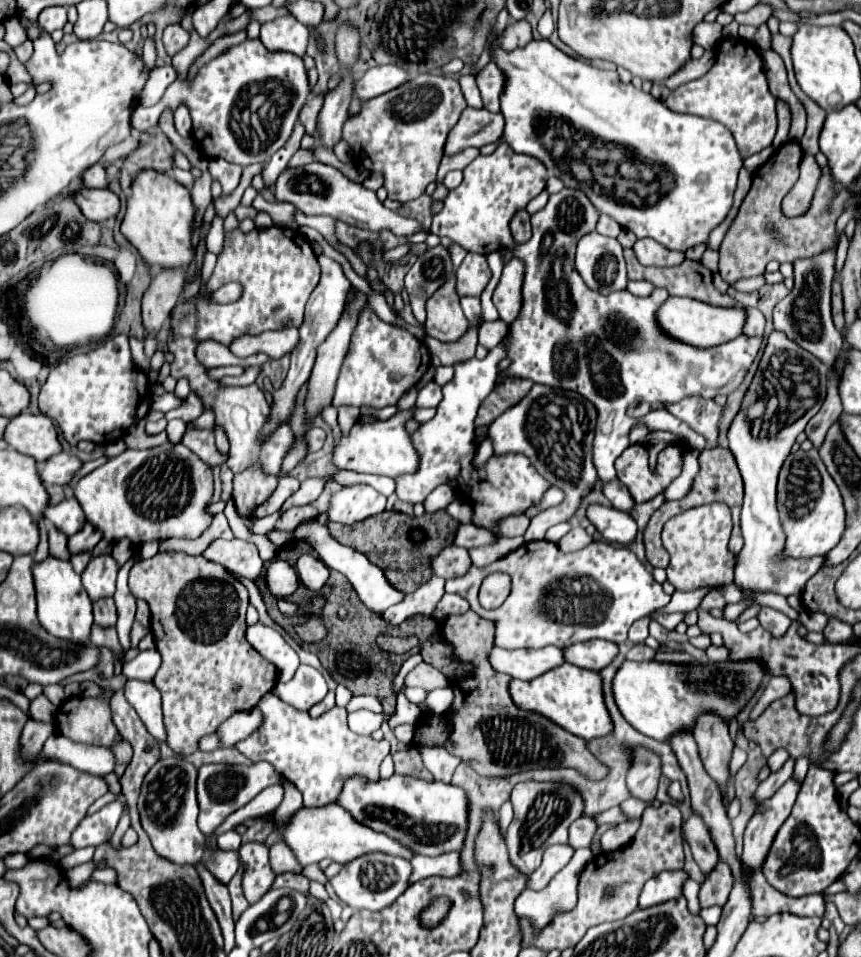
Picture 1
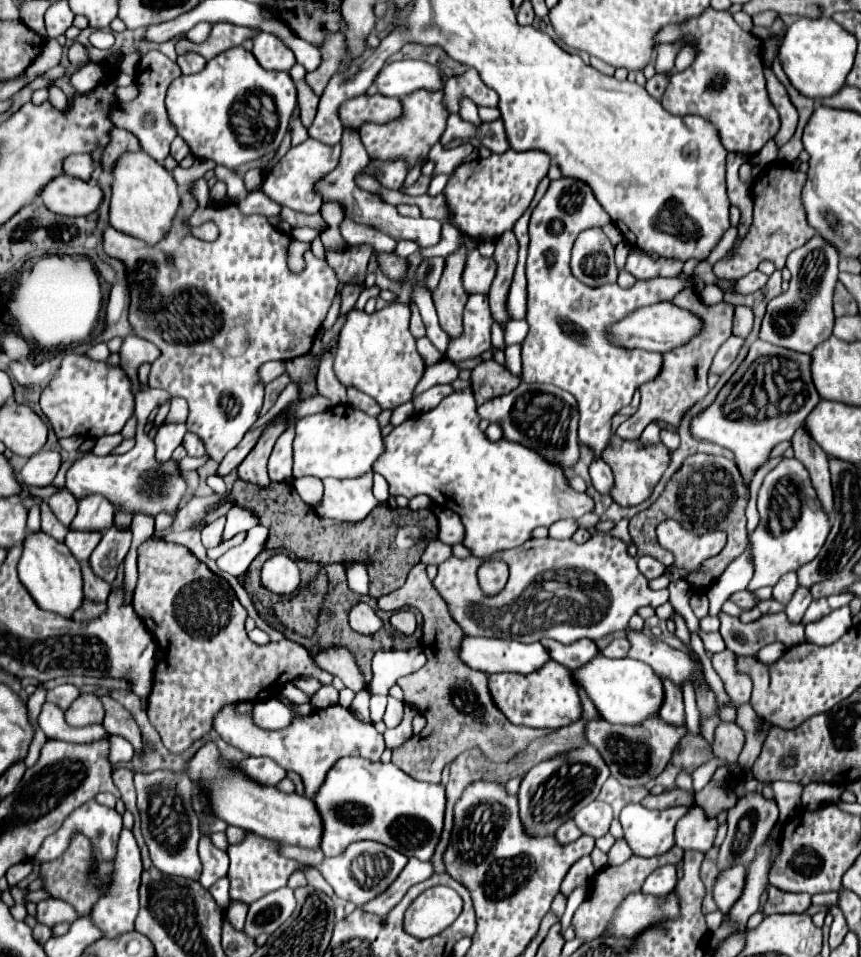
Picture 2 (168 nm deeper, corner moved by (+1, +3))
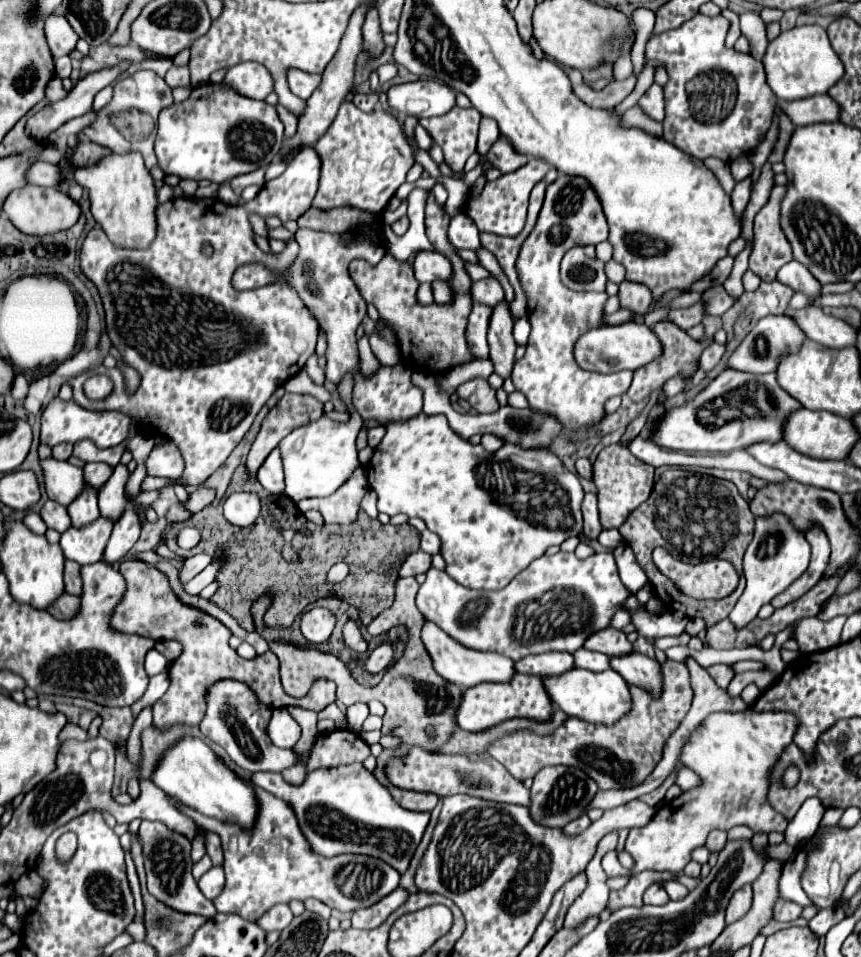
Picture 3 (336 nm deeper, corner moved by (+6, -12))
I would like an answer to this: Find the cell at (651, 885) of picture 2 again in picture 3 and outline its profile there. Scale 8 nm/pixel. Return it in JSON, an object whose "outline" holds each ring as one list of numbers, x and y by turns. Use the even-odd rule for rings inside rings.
{"outline":[[651,884,651,886,645,890,645,894,643,894,643,902,645,902,645,904,657,904,657,906,661,906,661,904,665,904,667,900,669,900,669,896,667,896,663,884]]}

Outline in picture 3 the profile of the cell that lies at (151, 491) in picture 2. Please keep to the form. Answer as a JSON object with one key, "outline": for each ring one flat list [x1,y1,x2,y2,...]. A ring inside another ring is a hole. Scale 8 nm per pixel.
{"outline":[[55,458,41,460,45,472,45,490,49,500,55,500,63,506,71,504,85,488,89,488,83,468,69,462,59,462]]}

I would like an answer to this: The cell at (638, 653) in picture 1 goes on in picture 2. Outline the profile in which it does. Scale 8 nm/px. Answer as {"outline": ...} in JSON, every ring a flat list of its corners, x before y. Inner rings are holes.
{"outline":[[614,637,604,649,600,649,600,653,604,657,612,657,612,659,620,659,620,657,626,657,628,655,628,649,630,649,630,643,626,637]]}

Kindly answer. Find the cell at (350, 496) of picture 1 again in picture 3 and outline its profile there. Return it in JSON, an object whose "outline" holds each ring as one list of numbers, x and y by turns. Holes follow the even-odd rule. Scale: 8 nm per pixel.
{"outline":[[357,468,353,476,327,498,307,498,297,506,301,512,319,510,325,518,325,524,353,524,361,510,361,500,367,494,369,484,365,476,365,468]]}

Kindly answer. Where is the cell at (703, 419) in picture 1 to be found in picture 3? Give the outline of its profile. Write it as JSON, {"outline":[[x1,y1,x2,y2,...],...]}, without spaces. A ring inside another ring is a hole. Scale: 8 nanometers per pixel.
{"outline":[[657,322,655,328,653,328,663,344,663,354,645,364,645,368,637,368,635,370,635,376,633,376,633,384,627,392,627,396,633,400,633,402,643,402,645,398,649,398,655,390,661,390,661,386,673,378,673,376,681,376,685,380,691,380,693,374,699,370,699,358,701,358,701,352,713,342,713,338,707,338,707,340,693,340,685,330,681,330,677,324,673,322]]}

